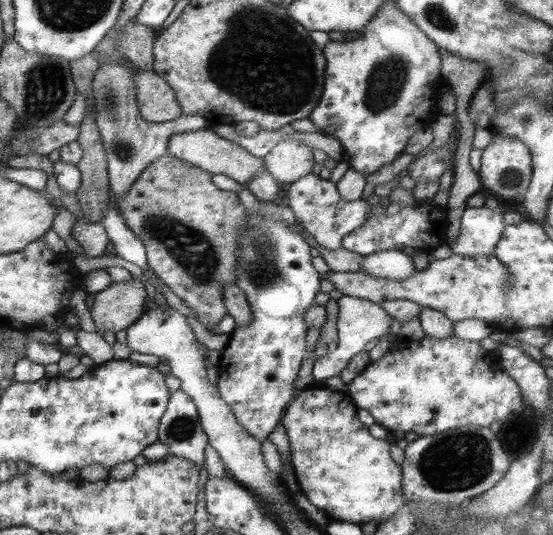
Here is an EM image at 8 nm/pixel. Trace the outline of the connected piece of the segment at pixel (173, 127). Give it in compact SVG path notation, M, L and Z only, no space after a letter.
M97 58L97 70L93 74L90 90L95 110L94 124L98 128L106 156L109 190L111 197L117 199L134 184L151 161L168 153L166 146L173 134L195 132L207 127L205 120L199 116L181 116L167 123L147 122L143 119L136 102L132 72L125 64L103 62Z

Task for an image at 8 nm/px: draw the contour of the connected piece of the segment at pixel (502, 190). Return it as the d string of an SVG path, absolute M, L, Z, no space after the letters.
M501 134L492 136L491 142L481 151L480 169L477 172L480 183L500 201L525 196L533 176L530 150L519 139Z

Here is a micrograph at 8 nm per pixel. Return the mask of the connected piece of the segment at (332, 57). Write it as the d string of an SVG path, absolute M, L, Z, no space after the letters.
M387 1L385 4L381 5L377 14L371 18L370 24L361 31L361 34L359 34L357 38L346 40L345 42L329 39L329 42L323 46L322 50L323 56L326 58L324 89L322 90L322 96L318 104L314 106L307 120L311 120L311 124L317 129L318 133L337 139L338 143L343 147L345 154L344 160L347 162L349 168L367 176L377 171L383 164L389 164L392 160L401 156L401 154L405 152L405 143L413 136L413 133L418 130L430 128L431 124L433 124L433 120L435 120L437 116L437 114L433 114L433 106L435 106L433 82L439 84L439 80L441 79L441 55L438 52L438 47L431 42L431 39L427 38L421 30L418 30L393 1Z

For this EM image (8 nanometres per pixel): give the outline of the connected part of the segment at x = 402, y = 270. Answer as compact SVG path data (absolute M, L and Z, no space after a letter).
M383 250L364 256L359 271L391 280L405 280L417 272L410 257L399 250Z

